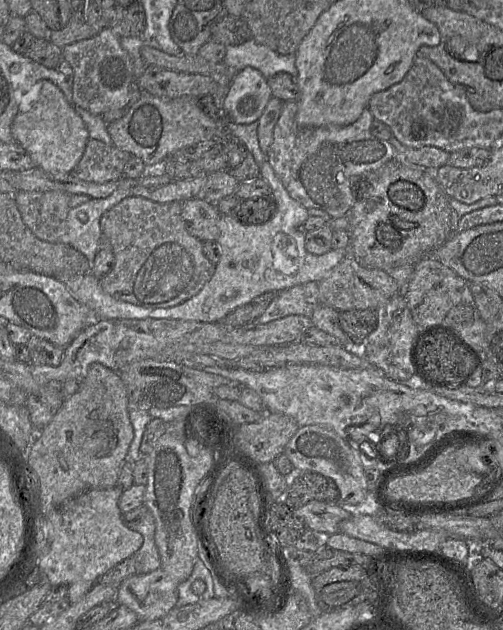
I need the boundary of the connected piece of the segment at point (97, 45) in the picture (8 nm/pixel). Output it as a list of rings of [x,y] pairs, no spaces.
[[[105,27],[95,36],[75,42],[62,48],[62,58],[66,60],[73,69],[72,97],[79,107],[94,115],[104,113],[124,107],[131,97],[132,81],[134,81],[133,64],[128,52],[120,43],[120,38],[116,36],[109,27]]]

